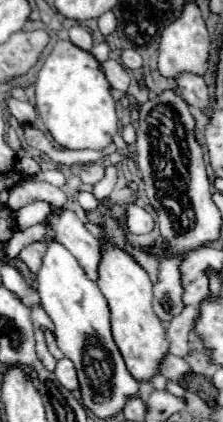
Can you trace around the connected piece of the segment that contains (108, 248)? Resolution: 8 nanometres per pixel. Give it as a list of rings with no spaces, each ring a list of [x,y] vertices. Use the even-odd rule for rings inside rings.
[[[103,239],[101,261],[99,261],[99,277],[97,285],[105,295],[111,309],[111,331],[113,339],[125,359],[129,373],[139,381],[149,381],[157,371],[157,361],[167,353],[165,329],[161,319],[153,313],[153,283],[147,271],[121,247],[117,247],[111,239]]]

